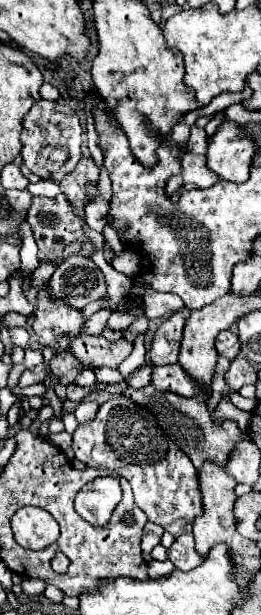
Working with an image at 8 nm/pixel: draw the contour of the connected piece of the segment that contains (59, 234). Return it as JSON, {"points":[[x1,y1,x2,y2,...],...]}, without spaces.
{"points":[[62,193,58,197,52,197,52,199,34,197,32,205,28,209,26,221,32,227,32,233,34,233,34,239,38,245,38,259,40,261,60,261,64,257,64,249,74,241,80,243,80,255,82,257,92,257,96,253,94,243,84,235,82,219,72,211,72,205,68,203,66,195,62,195]]}

